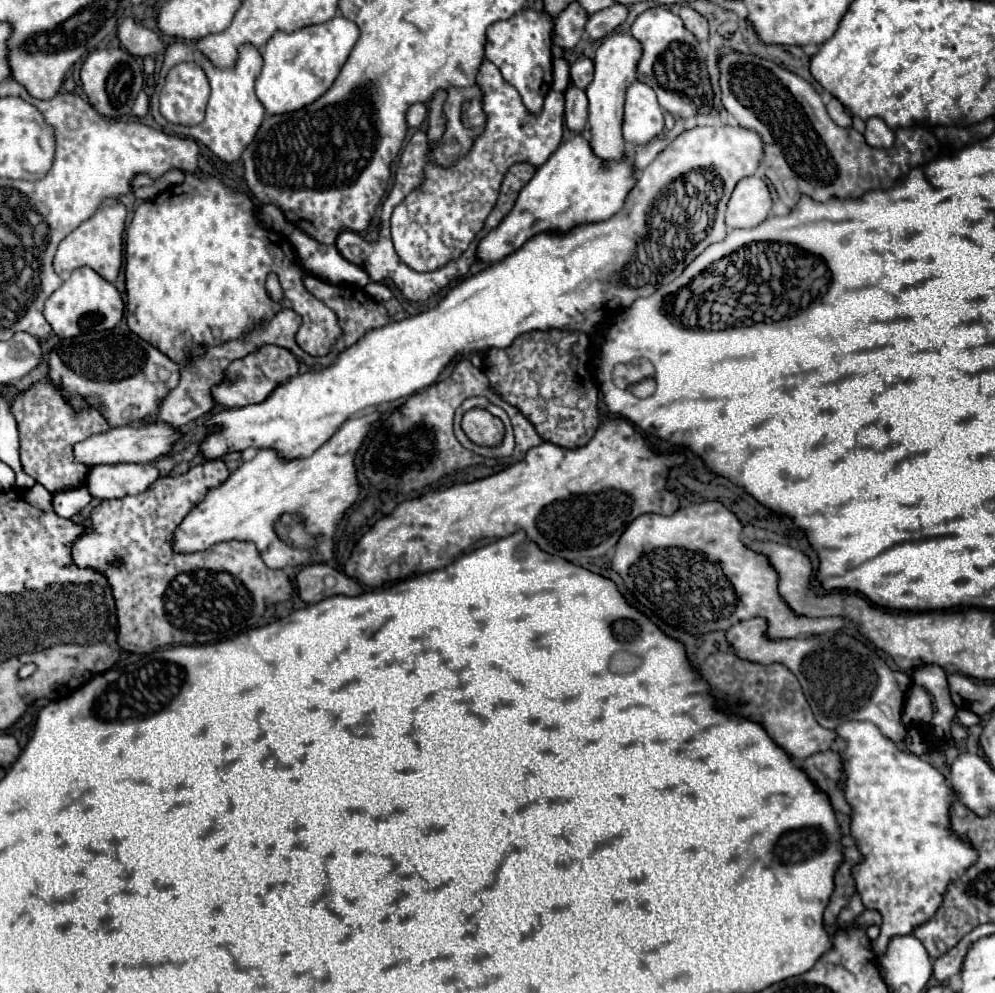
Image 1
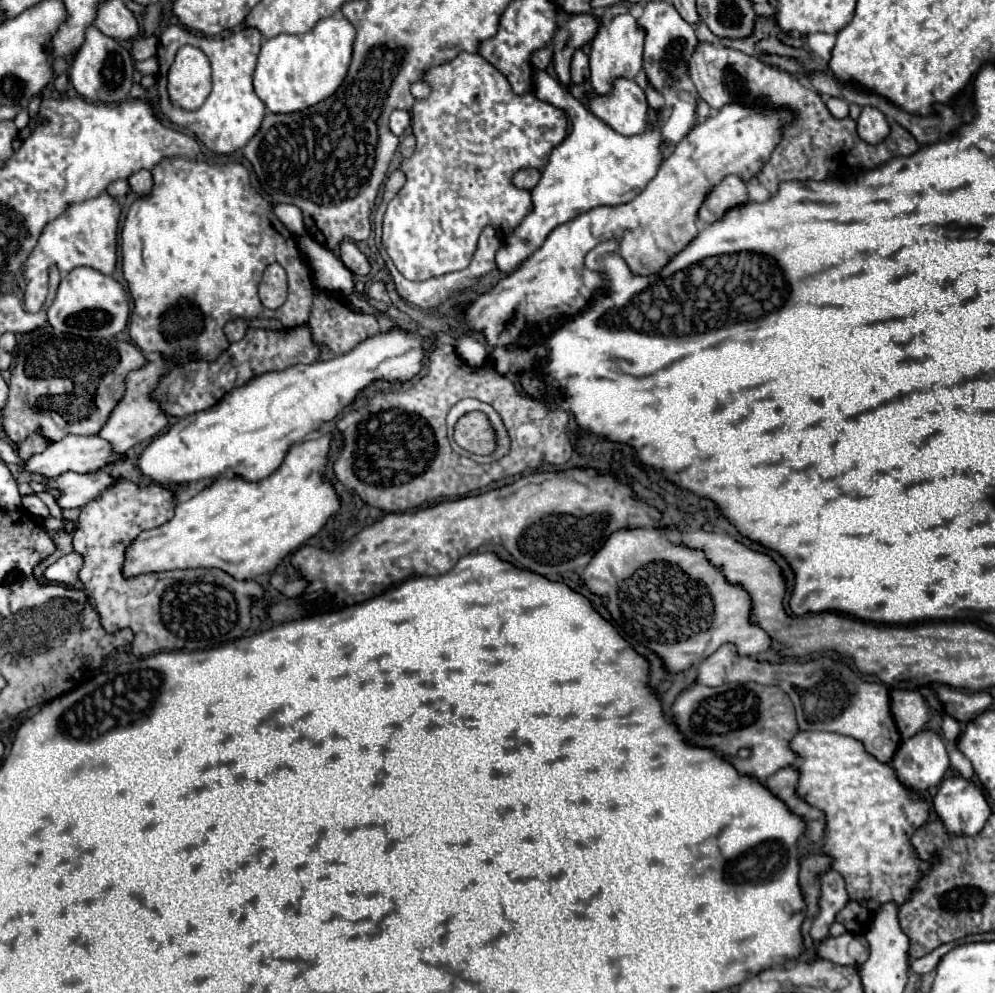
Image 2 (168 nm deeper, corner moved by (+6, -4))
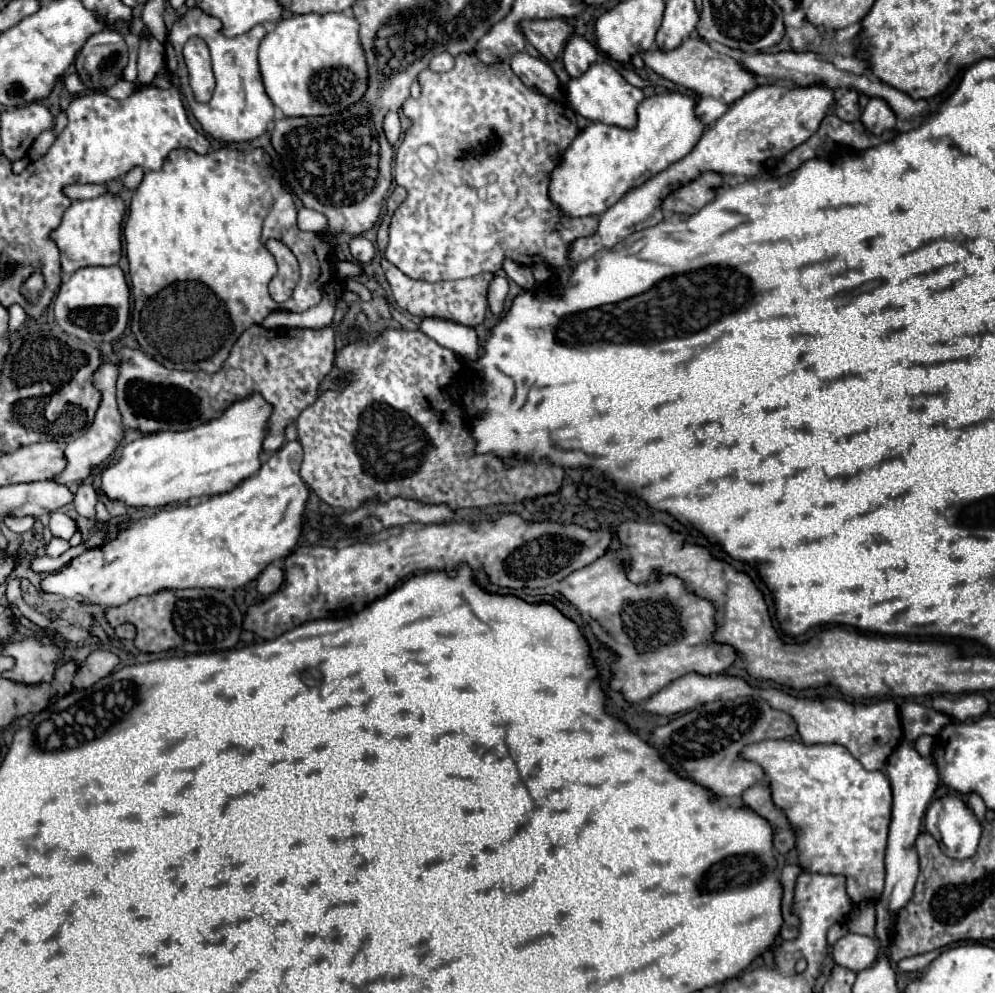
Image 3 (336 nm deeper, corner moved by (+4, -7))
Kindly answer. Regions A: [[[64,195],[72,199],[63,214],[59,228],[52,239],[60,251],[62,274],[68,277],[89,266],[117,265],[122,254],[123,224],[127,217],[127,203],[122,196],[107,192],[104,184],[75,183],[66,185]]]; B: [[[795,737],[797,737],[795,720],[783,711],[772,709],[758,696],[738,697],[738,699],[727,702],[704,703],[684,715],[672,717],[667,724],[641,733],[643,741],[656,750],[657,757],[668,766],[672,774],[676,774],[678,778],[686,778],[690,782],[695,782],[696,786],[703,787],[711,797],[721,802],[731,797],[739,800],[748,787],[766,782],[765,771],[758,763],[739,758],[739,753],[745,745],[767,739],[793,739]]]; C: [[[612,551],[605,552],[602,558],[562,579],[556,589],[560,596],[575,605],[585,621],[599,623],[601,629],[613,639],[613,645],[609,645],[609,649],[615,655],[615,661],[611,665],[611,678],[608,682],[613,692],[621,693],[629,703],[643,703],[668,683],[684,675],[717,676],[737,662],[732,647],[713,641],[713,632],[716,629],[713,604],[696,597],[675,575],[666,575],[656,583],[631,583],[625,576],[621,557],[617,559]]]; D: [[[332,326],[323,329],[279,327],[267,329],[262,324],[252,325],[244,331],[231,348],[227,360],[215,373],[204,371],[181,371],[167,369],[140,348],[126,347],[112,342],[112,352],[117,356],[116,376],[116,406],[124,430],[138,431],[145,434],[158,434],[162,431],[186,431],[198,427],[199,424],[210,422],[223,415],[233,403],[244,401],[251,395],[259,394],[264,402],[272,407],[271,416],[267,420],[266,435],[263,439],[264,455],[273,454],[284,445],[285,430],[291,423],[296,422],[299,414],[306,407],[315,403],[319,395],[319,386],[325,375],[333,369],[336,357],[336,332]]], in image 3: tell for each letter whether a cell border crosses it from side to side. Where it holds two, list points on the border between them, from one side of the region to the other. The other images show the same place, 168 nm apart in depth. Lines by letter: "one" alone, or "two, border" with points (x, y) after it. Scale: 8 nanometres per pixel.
A: two, border (106, 192), (92, 198), (72, 201)
B: one
C: one
D: one

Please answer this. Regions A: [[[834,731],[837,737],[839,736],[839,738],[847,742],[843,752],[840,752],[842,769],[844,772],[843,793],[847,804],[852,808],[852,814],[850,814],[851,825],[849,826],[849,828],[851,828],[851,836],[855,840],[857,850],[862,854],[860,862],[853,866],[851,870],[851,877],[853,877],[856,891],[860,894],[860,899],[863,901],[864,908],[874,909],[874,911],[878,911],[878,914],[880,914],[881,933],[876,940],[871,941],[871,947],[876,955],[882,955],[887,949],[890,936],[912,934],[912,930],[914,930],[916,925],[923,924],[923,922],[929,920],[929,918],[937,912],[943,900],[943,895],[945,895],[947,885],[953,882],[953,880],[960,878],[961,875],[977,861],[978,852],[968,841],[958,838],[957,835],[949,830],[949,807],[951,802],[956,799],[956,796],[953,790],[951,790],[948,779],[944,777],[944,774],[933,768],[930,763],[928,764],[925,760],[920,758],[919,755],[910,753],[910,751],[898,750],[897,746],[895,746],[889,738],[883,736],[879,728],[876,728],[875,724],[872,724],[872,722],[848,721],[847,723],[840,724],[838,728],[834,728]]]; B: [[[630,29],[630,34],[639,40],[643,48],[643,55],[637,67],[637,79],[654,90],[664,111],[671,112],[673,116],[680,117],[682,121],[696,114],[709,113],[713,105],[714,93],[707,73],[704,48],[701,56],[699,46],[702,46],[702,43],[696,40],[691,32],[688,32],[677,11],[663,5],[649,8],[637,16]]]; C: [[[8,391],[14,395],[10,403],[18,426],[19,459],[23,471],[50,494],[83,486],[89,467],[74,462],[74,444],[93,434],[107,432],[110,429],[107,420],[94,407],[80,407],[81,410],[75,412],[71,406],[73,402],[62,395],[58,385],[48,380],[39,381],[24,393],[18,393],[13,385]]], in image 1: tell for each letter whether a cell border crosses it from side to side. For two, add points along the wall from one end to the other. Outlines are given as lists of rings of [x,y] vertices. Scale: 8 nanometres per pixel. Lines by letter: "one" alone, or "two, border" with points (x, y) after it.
A: one
B: one
C: one

